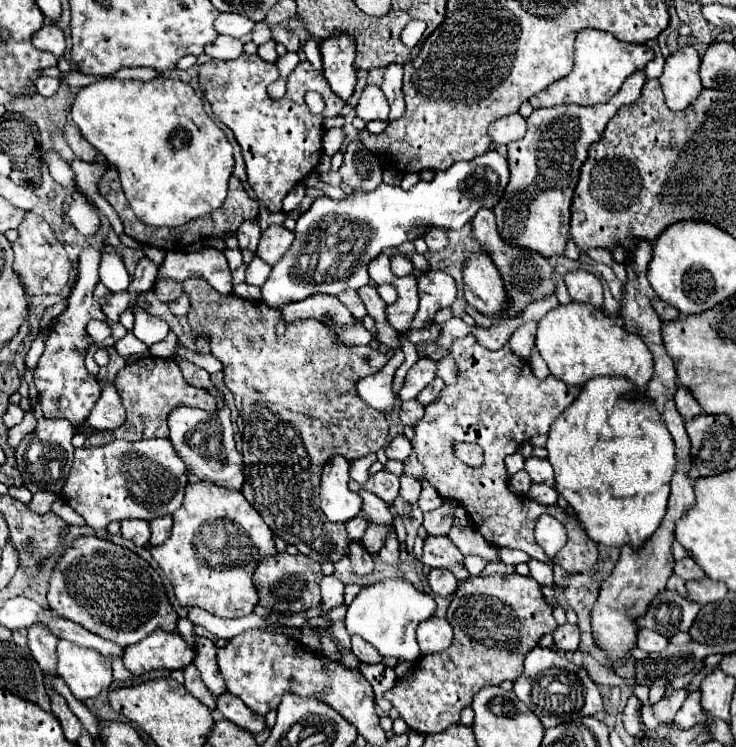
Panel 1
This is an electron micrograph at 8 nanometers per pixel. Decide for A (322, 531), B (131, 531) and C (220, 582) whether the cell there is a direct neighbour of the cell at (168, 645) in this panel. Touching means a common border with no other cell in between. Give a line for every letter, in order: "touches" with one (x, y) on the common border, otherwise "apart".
A: apart
B: apart
C: apart

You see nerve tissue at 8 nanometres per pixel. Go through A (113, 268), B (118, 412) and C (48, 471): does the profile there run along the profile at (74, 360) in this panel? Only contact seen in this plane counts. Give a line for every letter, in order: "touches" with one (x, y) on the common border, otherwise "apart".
A: touches (98, 267)
B: touches (94, 404)
C: touches (61, 418)

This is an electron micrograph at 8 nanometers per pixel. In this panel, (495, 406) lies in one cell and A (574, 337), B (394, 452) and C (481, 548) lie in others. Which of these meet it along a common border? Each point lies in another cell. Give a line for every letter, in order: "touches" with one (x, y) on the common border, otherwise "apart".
A: touches (563, 381)
B: touches (410, 454)
C: touches (483, 536)

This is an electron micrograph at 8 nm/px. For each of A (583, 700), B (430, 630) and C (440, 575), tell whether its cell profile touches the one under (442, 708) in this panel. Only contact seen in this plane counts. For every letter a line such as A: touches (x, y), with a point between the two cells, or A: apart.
A: touches (523, 663)
B: touches (451, 641)
C: touches (455, 589)

